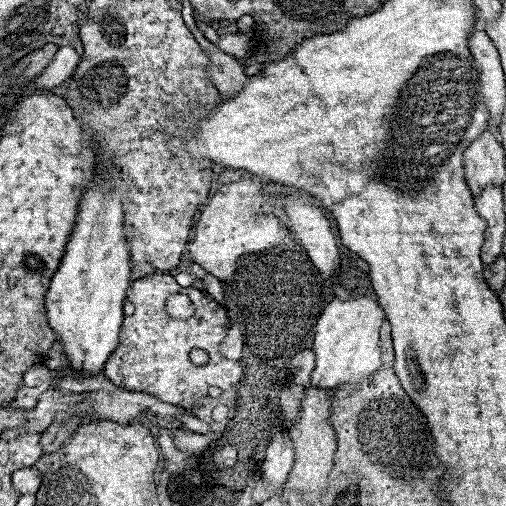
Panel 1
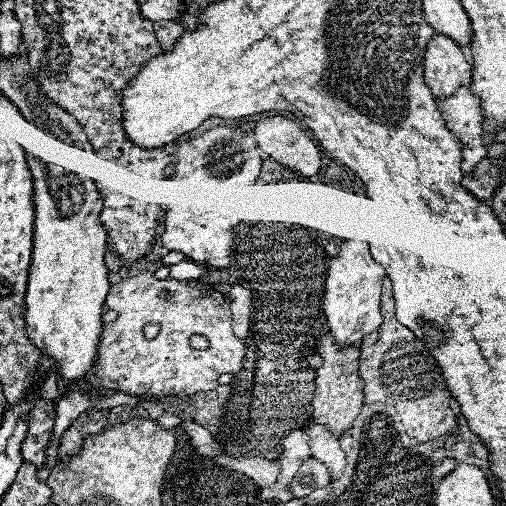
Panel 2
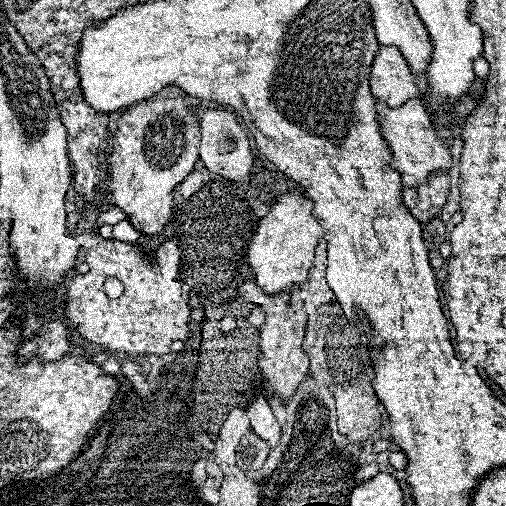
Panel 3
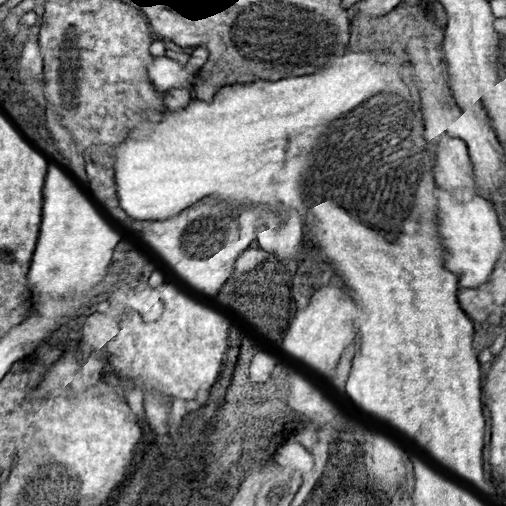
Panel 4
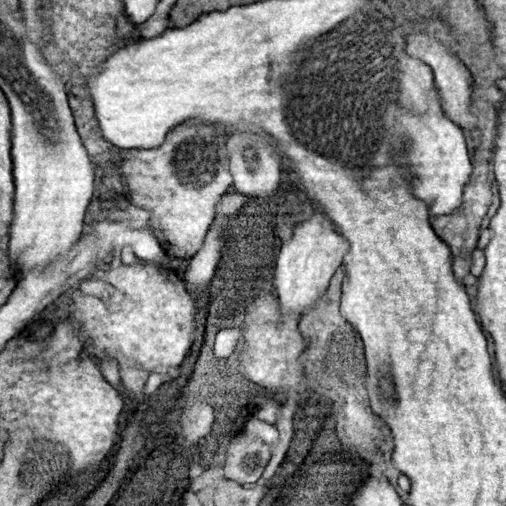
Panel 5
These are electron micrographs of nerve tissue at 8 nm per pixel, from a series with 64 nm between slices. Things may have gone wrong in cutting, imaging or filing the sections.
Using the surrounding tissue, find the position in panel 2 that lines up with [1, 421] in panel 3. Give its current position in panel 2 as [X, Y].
[73, 505]

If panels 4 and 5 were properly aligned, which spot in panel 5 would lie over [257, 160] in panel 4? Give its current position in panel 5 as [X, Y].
[239, 88]

